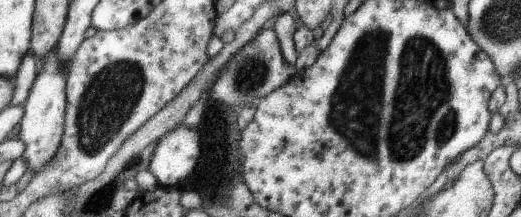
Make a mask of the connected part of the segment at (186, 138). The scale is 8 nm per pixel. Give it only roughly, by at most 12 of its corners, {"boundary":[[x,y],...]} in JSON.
{"boundary":[[183,123],[156,146],[149,170],[163,187],[187,178],[201,136]]}

